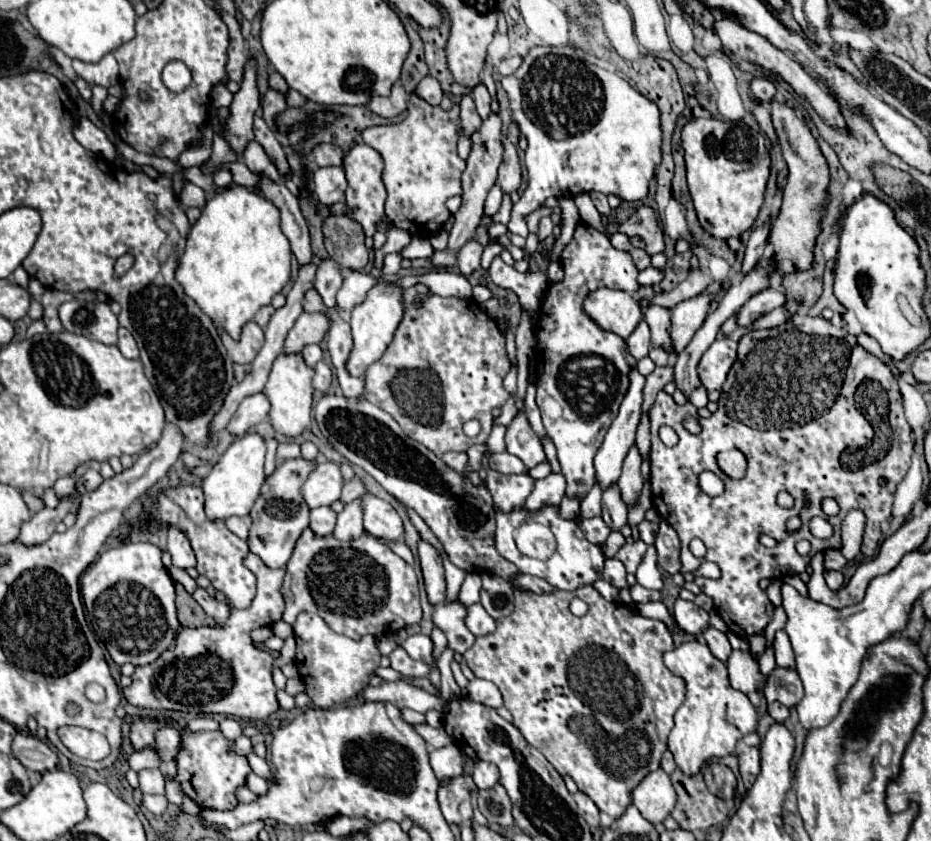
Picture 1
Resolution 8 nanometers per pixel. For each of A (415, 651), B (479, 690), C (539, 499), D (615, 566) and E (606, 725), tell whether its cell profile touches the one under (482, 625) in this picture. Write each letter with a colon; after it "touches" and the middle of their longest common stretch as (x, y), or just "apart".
A: apart
B: apart
C: apart
D: apart
E: touches (490, 632)

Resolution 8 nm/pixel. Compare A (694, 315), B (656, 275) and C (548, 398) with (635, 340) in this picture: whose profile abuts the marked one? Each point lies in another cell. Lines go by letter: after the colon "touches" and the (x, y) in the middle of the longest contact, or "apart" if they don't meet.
A: apart
B: apart
C: touches (629, 351)

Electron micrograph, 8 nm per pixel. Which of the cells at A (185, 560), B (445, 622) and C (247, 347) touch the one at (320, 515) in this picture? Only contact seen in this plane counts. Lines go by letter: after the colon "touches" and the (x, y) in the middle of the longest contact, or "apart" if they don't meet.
A: apart
B: apart
C: apart

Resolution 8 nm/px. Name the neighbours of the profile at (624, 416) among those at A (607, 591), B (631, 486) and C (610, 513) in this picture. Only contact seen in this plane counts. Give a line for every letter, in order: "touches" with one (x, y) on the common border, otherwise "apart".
A: apart
B: touches (622, 464)
C: touches (608, 487)

